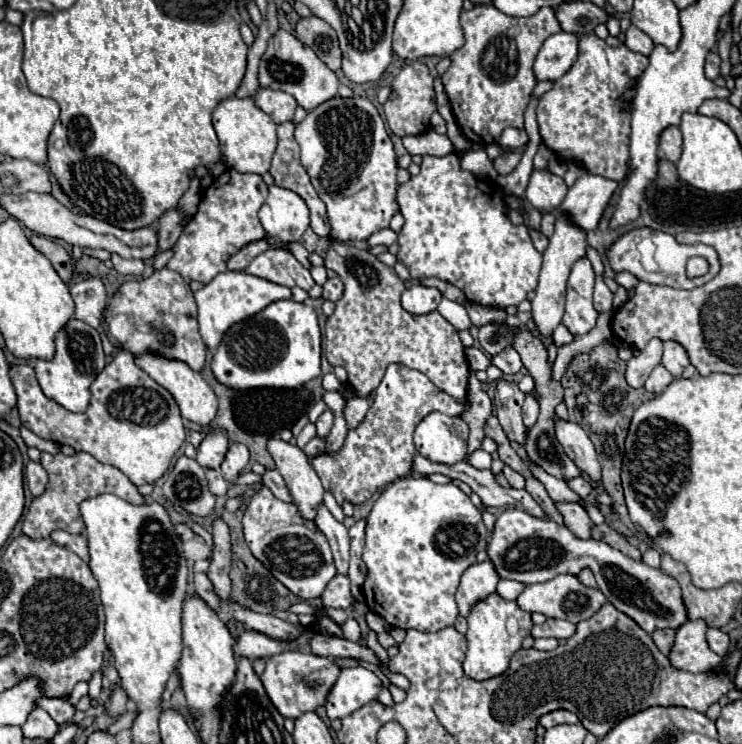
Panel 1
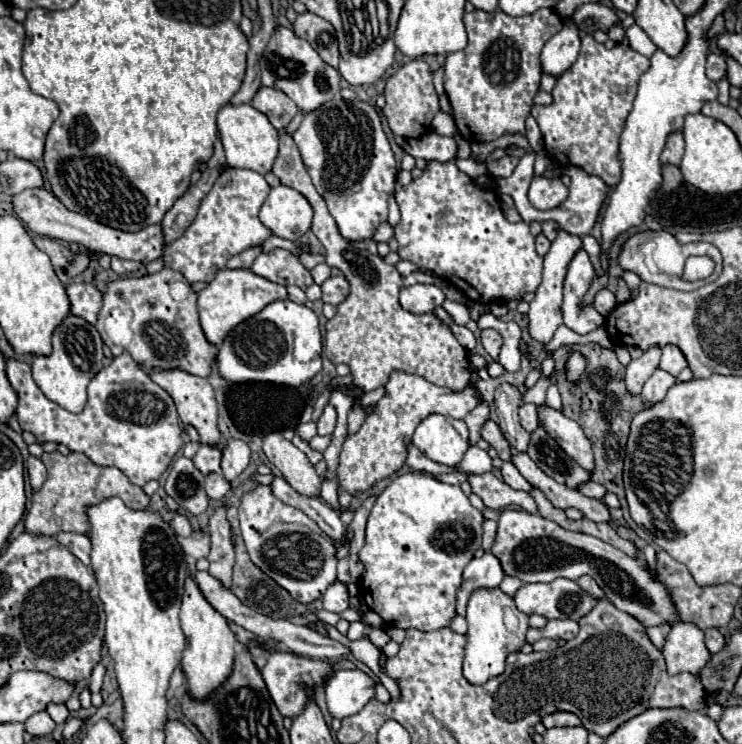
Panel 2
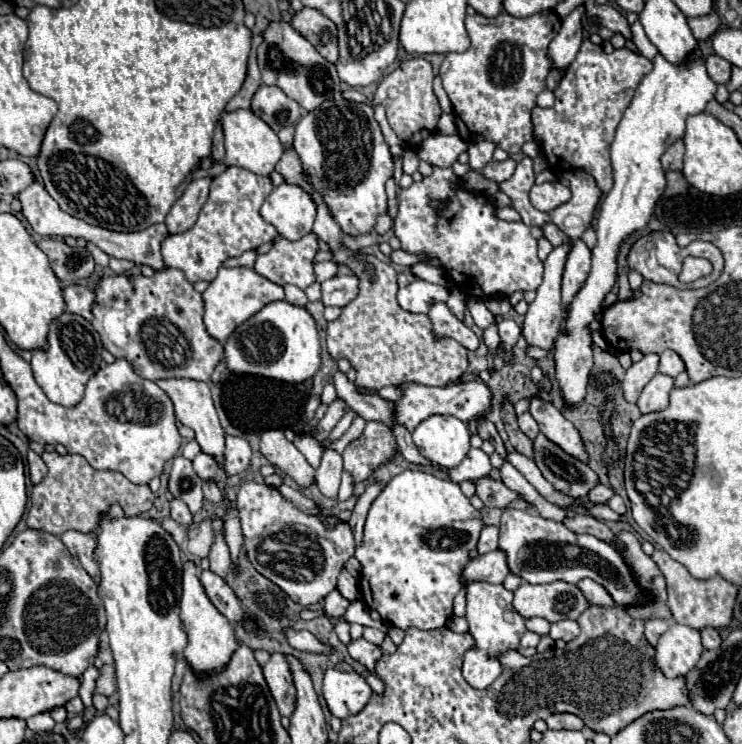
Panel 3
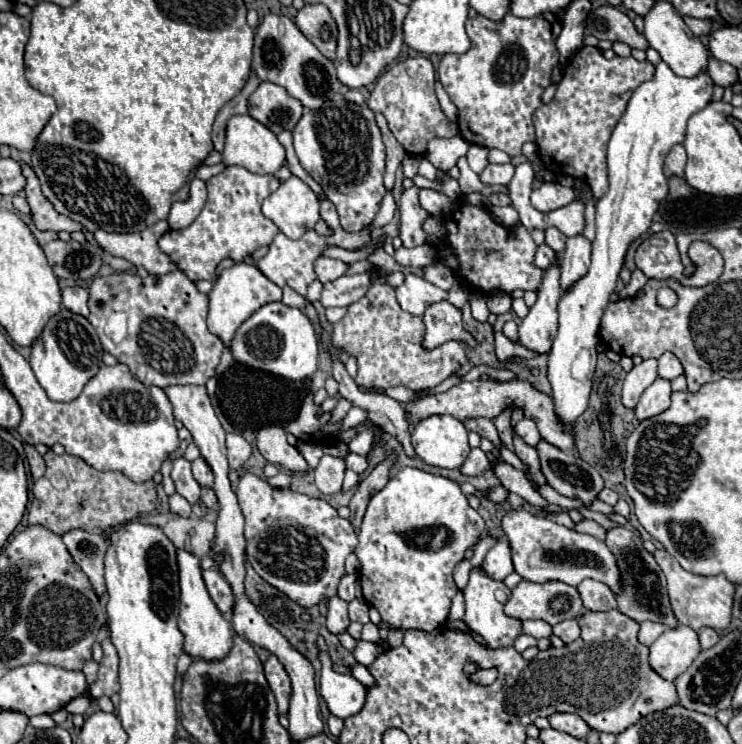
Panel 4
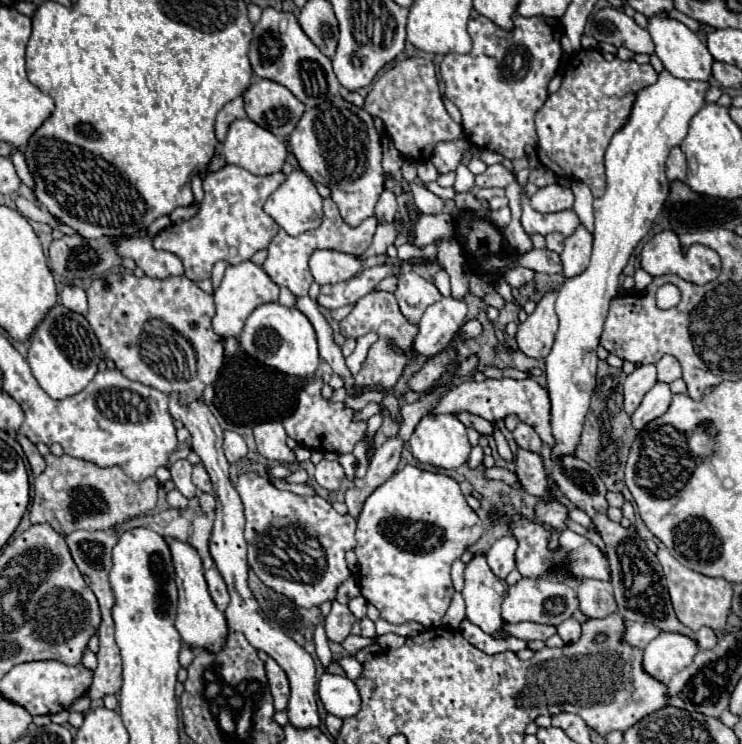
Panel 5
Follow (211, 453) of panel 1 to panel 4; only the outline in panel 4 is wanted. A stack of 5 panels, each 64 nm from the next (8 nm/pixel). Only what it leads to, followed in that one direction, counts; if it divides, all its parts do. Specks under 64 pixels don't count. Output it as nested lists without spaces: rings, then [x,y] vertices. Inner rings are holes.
[[[198,458],[198,460],[192,462],[192,474],[194,474],[196,482],[198,482],[202,488],[212,488],[214,476],[212,476],[208,464],[206,464],[202,458]]]

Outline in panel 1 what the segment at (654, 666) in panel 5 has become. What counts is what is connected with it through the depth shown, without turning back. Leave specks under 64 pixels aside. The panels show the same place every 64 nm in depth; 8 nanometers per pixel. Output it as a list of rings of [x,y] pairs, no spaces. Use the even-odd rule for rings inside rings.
[[[688,620],[676,630],[674,648],[668,654],[668,660],[674,668],[686,672],[708,672],[720,666],[722,656],[714,654],[706,642],[706,622]]]

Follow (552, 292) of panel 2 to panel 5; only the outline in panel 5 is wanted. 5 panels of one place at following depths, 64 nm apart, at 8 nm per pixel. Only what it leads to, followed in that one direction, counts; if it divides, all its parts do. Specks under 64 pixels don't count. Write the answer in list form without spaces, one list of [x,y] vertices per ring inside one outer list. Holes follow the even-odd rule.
[[[546,294],[538,304],[532,316],[518,326],[516,342],[518,350],[522,350],[528,358],[544,360],[554,344],[554,336],[558,330],[558,318],[554,312],[556,294]]]

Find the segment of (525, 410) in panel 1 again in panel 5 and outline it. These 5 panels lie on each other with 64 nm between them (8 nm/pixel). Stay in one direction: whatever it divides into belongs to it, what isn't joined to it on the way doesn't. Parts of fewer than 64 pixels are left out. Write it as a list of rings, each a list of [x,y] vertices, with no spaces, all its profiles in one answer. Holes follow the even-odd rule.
[[[520,422],[512,434],[514,434],[514,440],[516,440],[516,444],[518,444],[520,448],[526,448],[526,450],[530,450],[530,452],[540,454],[540,450],[542,450],[542,440],[538,438],[538,434],[534,432],[532,426]]]

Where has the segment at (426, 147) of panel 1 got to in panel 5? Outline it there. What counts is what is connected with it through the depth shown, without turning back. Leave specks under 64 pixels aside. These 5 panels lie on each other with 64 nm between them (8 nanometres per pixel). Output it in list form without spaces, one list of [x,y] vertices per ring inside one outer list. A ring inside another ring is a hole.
[[[454,140],[454,142],[440,142],[436,148],[434,148],[434,154],[432,154],[432,164],[438,168],[440,174],[446,174],[446,172],[454,172],[456,166],[460,164],[460,150],[466,150],[468,142],[466,140]]]

